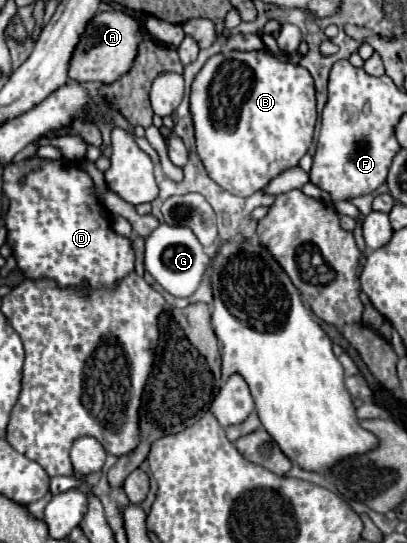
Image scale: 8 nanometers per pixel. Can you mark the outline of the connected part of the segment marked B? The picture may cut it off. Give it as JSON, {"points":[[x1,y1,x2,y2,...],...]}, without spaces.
{"points":[[222,50,206,60,192,82,190,114,194,122,196,152,208,176,234,196,252,196,284,168,292,168,308,152,316,126,316,90,306,68,282,62,266,50]]}

